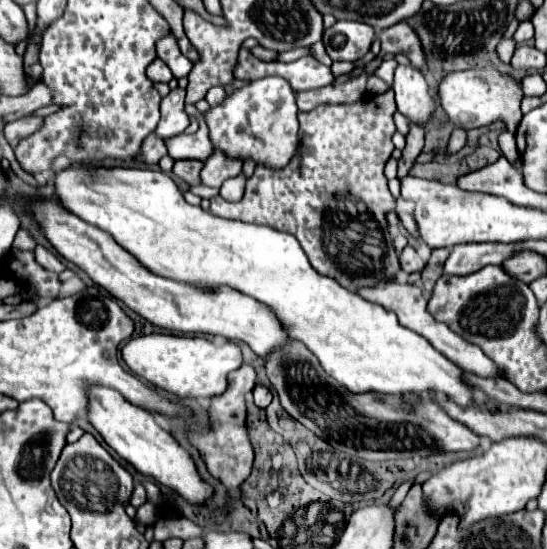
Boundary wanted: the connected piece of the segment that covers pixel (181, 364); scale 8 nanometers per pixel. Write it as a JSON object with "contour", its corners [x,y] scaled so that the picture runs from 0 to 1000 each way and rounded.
{"contour":[[[276,607],[236,617],[221,639],[232,668],[269,698],[316,716],[331,727],[386,727],[415,709],[415,683],[444,665],[437,628],[422,621],[393,625],[378,614],[335,614],[305,607]]]}

